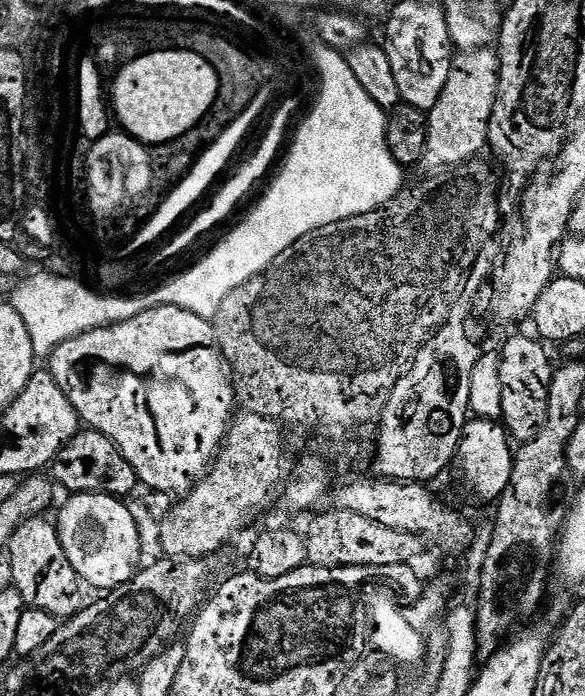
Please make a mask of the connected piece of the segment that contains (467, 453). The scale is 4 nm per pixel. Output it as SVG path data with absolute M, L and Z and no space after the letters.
M474 418L461 427L456 452L448 474L459 480L465 498L476 504L474 506L485 505L482 504L484 502L497 501L501 493L508 488L509 479L512 477L514 455L509 440L504 426L493 419Z

